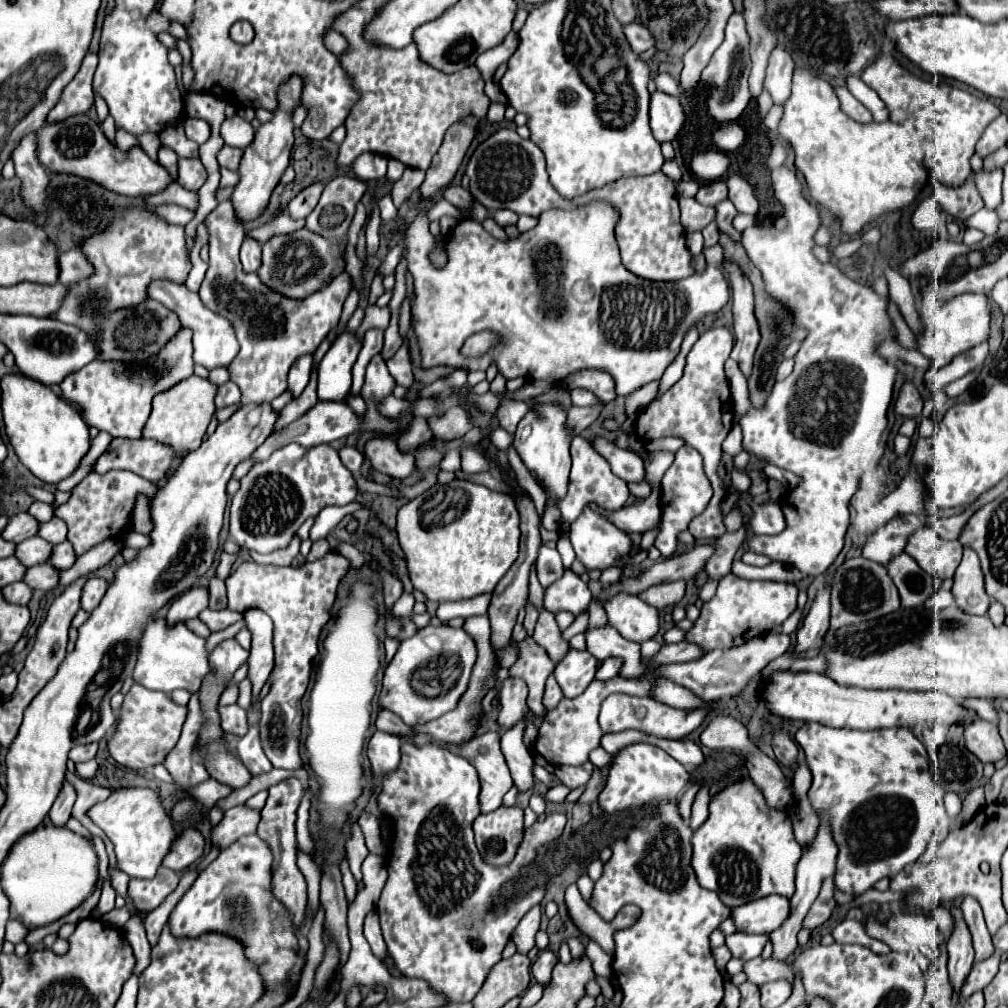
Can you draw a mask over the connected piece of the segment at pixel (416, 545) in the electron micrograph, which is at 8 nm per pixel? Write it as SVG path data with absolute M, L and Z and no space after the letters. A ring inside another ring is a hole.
M459 479L447 485L433 485L403 505L397 513L397 533L413 587L437 603L473 599L479 593L491 593L507 569L515 563L521 537L519 513L511 495Z

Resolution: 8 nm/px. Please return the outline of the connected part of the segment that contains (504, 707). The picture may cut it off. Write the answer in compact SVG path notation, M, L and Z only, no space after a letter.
M507 679L503 681L503 689L501 689L501 695L499 695L499 717L497 717L497 723L501 725L503 731L511 729L513 725L517 725L525 713L529 711L527 709L527 685L523 685L521 679Z

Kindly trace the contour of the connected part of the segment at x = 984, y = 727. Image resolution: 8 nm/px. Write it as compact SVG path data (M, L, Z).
M979 719L971 727L967 725L963 737L965 737L965 749L973 753L981 763L995 763L1005 757L999 729L989 721Z

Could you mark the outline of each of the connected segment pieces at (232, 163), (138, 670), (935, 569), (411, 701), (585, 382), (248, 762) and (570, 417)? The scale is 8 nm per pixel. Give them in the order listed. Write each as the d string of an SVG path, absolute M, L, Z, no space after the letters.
M223 145L221 151L217 153L217 161L219 161L221 167L227 167L227 169L237 171L239 161L241 161L241 155L243 155L241 149L235 149L235 147L229 147L229 145Z
M153 621L151 625L147 625L147 633L141 639L139 661L133 671L135 683L141 683L151 691L171 693L175 689L187 689L189 693L199 695L203 679L211 673L213 667L209 663L207 641L203 637L189 631L183 623L175 625L173 629L167 629L165 621Z
M921 527L909 537L905 551L919 563L919 567L923 567L923 571L947 579L953 577L959 567L963 546L959 541L939 541L939 535L931 531L931 527Z
M427 625L399 645L395 657L385 669L381 705L391 709L403 719L405 725L413 729L417 725L427 725L457 707L461 695L469 687L475 661L475 639L463 627L455 629L451 625Z
M579 373L579 377L567 377L567 381L563 381L563 385L567 389L585 387L585 389L593 391L605 403L609 403L609 401L615 399L611 377L607 377L605 373Z
M251 727L249 733L239 739L237 753L239 753L243 765L245 765L253 775L269 773L269 771L273 769L271 761L267 759L265 751L263 751L263 747L261 747L261 739L259 739L259 729L257 729L257 727Z
M573 407L569 413L567 413L567 427L569 427L569 433L579 435L583 429L587 429L601 413L601 407L595 407L595 409L589 409L589 407Z

